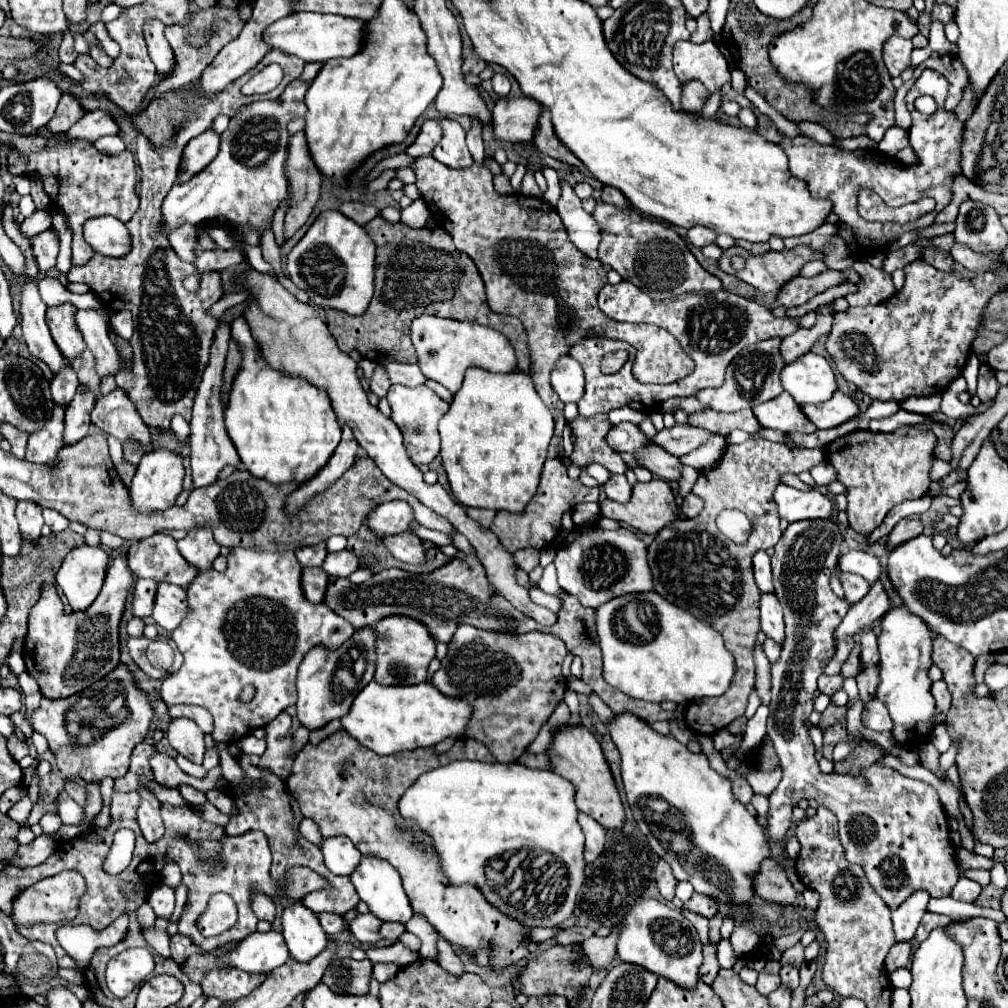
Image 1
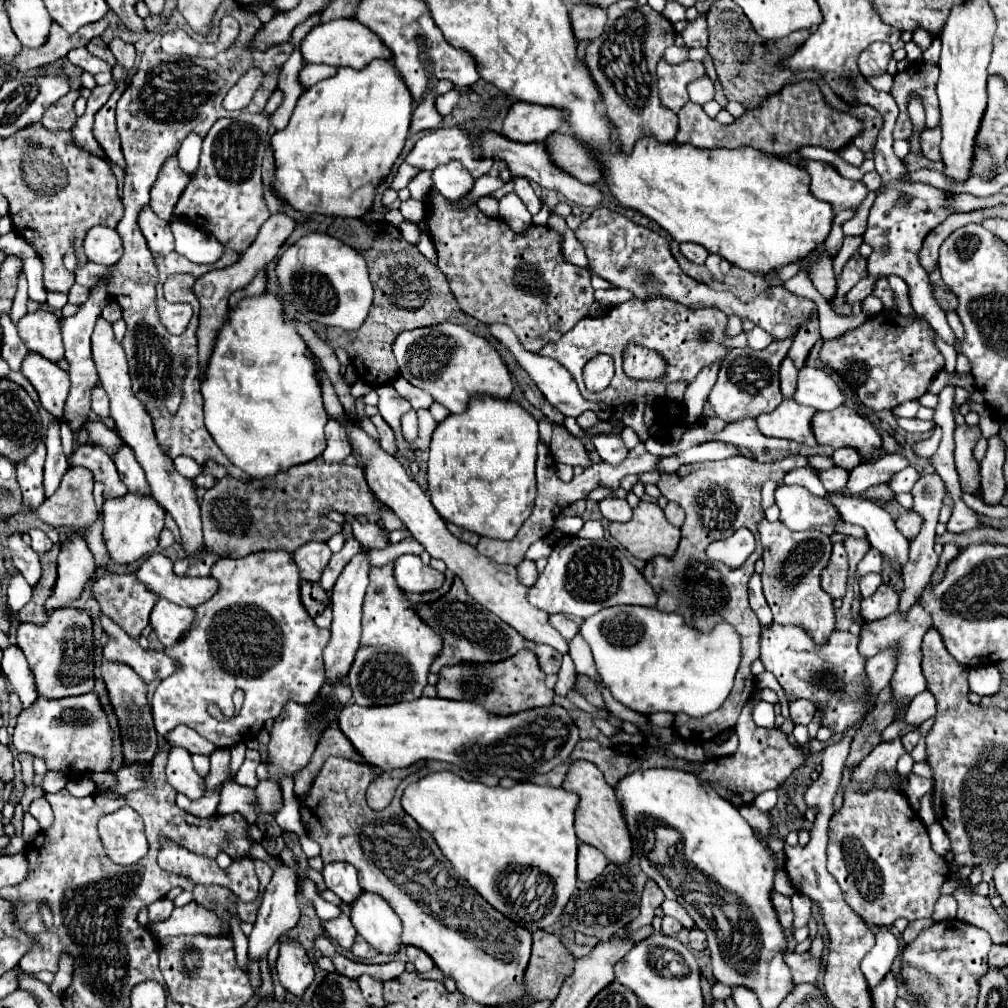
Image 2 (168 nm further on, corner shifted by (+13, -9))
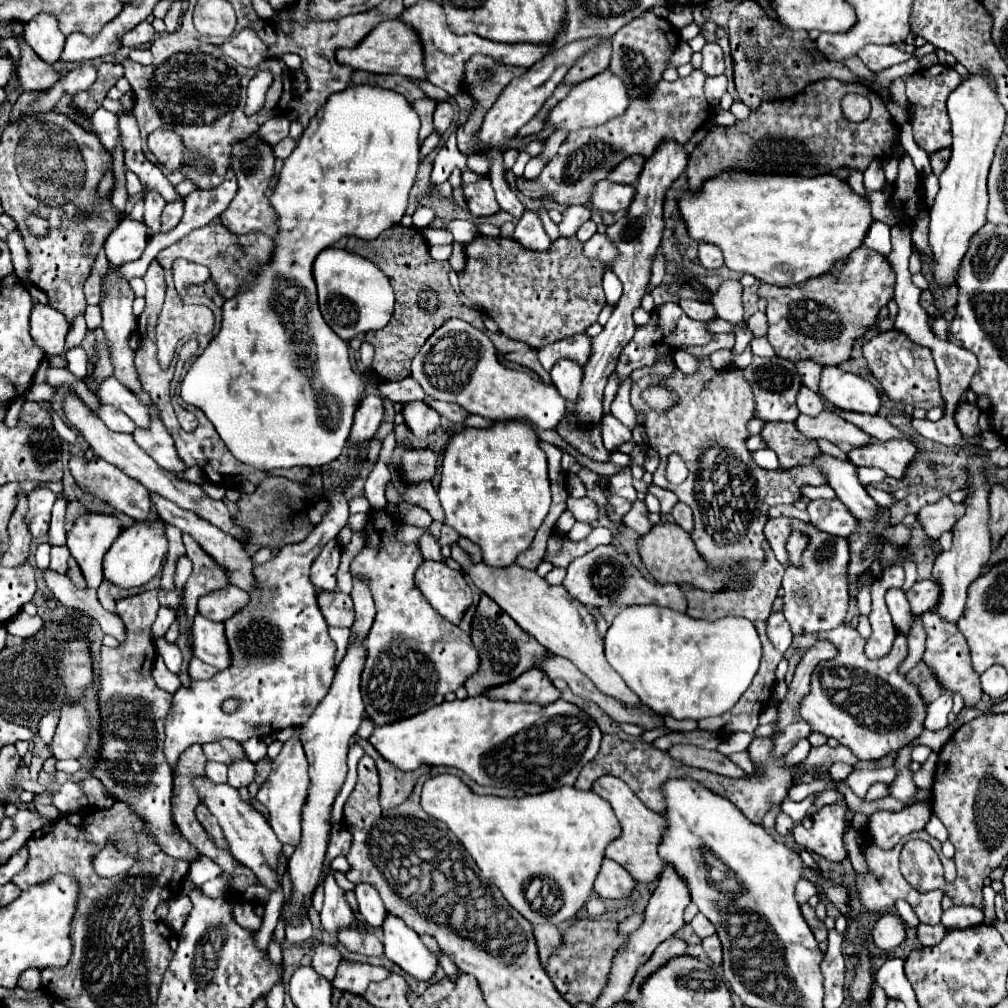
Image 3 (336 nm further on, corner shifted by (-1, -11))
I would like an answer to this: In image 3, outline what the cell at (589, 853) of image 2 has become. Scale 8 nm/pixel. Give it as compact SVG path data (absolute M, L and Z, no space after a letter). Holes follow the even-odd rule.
M604 860L602 862L602 870L594 882L594 892L600 898L610 898L610 900L622 900L628 898L634 890L636 882L634 878L616 862L612 860Z

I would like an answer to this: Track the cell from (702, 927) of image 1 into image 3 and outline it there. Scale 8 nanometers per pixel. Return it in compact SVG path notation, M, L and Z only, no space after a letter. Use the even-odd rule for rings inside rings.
M714 934L714 936L708 936L702 940L702 946L706 950L706 954L710 956L710 960L720 966L722 964L722 946L720 946L720 938Z

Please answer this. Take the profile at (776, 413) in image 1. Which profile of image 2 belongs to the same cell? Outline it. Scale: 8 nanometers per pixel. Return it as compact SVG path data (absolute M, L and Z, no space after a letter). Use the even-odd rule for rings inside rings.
M784 400L774 412L758 416L756 424L764 436L786 438L806 446L816 446L816 440L810 428L810 420L814 412L816 410L812 410L810 406L796 406L796 402Z

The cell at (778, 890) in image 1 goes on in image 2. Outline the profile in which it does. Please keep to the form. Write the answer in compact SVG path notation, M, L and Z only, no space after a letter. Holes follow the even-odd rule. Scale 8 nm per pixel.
M772 892L770 898L772 898L772 906L774 906L774 910L776 910L776 916L778 916L782 928L784 928L786 932L790 932L790 928L792 928L792 918L794 918L790 898L788 898L788 896L782 896L782 894L778 894L778 892Z

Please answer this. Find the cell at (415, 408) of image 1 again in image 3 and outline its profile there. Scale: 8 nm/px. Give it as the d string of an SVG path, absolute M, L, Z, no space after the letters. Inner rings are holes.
M410 402L402 410L406 426L418 436L426 438L440 426L440 416L436 410L426 406L424 402Z

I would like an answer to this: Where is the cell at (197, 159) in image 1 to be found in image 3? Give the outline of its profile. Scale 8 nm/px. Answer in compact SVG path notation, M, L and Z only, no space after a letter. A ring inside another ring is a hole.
M182 200L166 204L166 208L162 212L162 232L170 232L172 228L176 228L178 222L182 220L182 214L184 214L184 202Z

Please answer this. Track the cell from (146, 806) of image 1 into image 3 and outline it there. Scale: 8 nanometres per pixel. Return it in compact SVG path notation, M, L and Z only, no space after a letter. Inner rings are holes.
M106 846L96 858L94 858L94 868L100 876L116 876L126 872L126 868L130 868L130 864L134 864L134 858L122 854L116 850L116 846Z

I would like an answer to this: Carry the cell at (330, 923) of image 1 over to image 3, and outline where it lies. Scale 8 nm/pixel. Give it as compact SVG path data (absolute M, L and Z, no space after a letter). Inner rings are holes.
M342 962L338 966L338 974L332 980L332 986L340 992L350 992L350 994L364 994L366 986L372 980L384 980L390 972L382 966L370 966L370 964L360 964L360 962Z

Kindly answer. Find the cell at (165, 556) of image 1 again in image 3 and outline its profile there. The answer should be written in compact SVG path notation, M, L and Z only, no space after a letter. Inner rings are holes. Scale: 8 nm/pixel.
M230 586L222 592L202 596L202 600L198 600L198 612L208 620L224 622L232 618L238 610L242 610L248 602L250 596L246 592L242 592L238 586Z

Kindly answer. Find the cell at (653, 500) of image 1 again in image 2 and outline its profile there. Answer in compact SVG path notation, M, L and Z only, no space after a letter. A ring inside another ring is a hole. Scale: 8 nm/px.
M640 502L634 508L634 516L628 522L612 522L610 534L636 558L650 560L656 554L672 556L680 530L672 526L658 504Z

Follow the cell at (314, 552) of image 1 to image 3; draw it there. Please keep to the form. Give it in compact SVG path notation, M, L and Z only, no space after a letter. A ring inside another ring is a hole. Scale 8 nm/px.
M334 538L322 548L318 558L314 560L312 572L310 572L310 582L318 590L332 592L336 588L336 570L338 570L338 564L340 564L340 554L342 554L342 546Z

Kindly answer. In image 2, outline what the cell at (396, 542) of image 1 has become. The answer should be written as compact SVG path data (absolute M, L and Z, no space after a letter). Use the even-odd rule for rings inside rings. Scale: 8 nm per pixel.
M404 554L396 560L394 578L398 586L406 592L426 592L434 590L444 582L444 574L434 570L432 566L422 564L420 556Z

